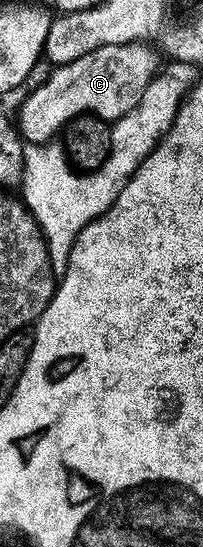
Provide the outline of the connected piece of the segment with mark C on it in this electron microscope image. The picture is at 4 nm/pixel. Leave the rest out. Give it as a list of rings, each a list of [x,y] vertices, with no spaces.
[[[143,42],[101,46],[81,54],[81,58],[73,62],[52,67],[47,81],[37,85],[24,98],[19,108],[19,120],[17,116],[18,131],[31,144],[47,144],[78,116],[98,116],[108,122],[120,120],[138,106],[141,94],[145,94],[145,86],[149,86],[155,77],[154,51],[154,47]]]

